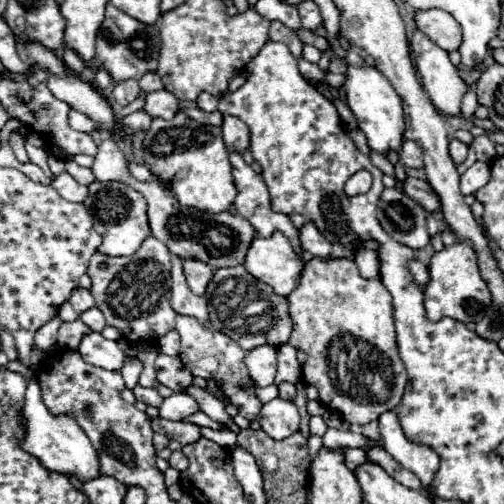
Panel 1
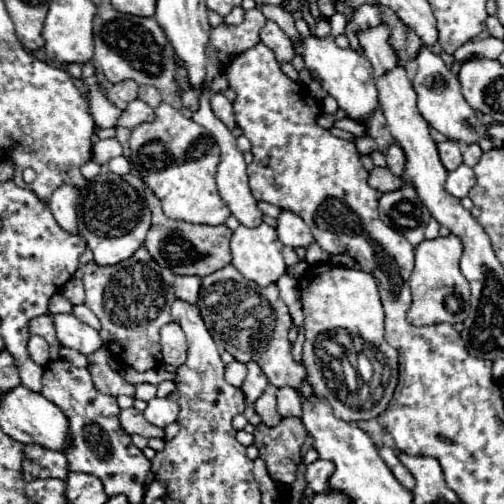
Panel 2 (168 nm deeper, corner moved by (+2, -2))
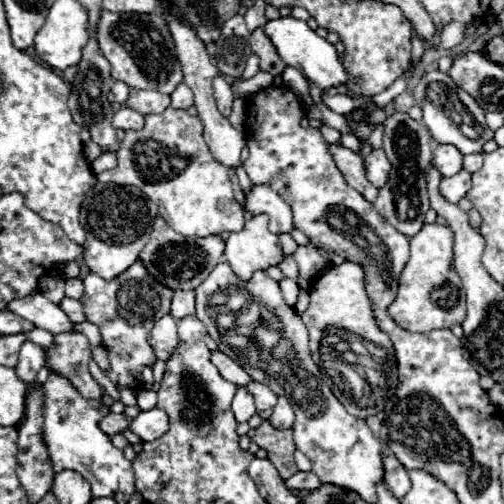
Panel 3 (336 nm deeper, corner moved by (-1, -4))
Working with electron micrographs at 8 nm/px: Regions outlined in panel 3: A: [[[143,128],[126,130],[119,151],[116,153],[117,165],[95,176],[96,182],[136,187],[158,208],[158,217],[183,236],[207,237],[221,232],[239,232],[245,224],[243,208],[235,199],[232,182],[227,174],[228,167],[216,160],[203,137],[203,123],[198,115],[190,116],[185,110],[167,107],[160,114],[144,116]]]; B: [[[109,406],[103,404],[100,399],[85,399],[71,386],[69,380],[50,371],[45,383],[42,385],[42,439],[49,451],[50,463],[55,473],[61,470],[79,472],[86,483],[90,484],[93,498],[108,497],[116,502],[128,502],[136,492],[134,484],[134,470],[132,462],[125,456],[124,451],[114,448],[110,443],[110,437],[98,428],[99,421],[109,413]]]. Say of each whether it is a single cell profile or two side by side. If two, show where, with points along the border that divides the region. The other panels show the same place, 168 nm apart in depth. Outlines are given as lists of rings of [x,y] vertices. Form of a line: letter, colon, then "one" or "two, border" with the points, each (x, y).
A: one
B: one

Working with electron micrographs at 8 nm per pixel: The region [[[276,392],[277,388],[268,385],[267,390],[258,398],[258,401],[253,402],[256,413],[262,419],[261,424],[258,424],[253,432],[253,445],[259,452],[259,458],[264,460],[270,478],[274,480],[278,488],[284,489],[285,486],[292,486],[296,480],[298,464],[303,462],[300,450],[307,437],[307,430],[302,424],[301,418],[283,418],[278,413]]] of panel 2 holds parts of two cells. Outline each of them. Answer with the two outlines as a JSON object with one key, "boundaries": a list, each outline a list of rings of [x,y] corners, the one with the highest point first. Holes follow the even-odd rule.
{"boundaries":[[[[272,385],[267,386],[267,390],[258,398],[257,402],[253,402],[256,413],[262,419],[261,424],[267,428],[278,426],[283,420],[283,416],[277,410],[277,388]]],[[[283,418],[278,426],[267,428],[258,424],[253,432],[254,447],[264,460],[270,478],[278,488],[292,486],[296,480],[298,464],[303,462],[301,449],[307,437],[301,418]]]]}

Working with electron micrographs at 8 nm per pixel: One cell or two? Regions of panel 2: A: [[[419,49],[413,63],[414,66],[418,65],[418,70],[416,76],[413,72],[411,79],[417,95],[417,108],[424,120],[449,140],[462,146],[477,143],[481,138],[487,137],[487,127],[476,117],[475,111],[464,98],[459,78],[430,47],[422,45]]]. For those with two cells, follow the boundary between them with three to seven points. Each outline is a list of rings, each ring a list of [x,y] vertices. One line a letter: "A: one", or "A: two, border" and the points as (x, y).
A: one

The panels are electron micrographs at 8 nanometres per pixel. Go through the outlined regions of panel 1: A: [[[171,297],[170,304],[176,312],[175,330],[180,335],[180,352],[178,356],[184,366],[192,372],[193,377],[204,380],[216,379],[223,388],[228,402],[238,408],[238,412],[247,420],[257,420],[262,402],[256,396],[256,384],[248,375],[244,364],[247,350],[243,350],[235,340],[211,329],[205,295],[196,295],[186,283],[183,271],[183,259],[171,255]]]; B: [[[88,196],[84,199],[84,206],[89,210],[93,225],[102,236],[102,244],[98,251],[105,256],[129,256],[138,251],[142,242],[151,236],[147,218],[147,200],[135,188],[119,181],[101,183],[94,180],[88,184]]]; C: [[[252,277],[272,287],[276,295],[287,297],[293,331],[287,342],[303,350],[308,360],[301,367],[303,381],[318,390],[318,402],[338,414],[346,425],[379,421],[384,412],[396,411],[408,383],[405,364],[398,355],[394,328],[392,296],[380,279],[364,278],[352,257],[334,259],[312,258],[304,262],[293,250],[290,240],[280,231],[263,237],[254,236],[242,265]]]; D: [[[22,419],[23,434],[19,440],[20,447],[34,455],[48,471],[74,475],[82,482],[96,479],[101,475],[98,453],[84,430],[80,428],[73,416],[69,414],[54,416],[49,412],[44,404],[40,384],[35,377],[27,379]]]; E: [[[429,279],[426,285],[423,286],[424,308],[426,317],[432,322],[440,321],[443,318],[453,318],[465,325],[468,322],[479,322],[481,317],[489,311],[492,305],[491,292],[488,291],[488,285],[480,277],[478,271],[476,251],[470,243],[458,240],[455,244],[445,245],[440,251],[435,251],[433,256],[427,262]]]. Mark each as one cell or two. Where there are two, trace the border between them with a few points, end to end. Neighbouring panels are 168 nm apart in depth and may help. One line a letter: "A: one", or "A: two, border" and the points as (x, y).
A: two, border (177, 315), (189, 315), (197, 319), (204, 326), (210, 327)
B: one
C: two, border (305, 262), (300, 273), (299, 282), (286, 296)
D: one
E: one

